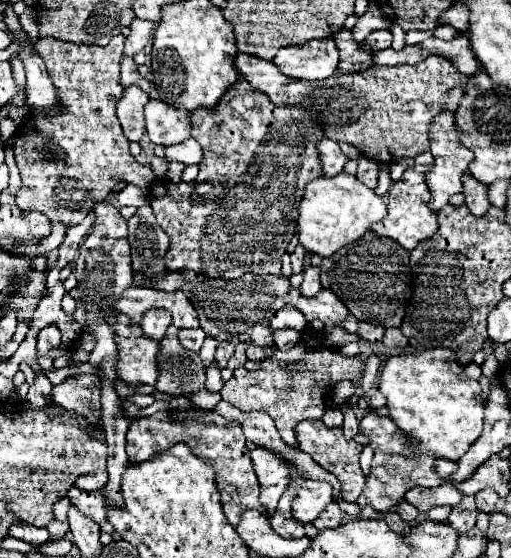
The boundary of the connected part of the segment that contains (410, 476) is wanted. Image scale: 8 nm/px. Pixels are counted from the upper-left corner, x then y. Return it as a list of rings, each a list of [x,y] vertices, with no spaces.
[[[369,411],[359,421],[359,433],[369,439],[369,445],[375,451],[371,473],[367,477],[361,497],[357,499],[357,503],[361,507],[369,505],[375,511],[385,513],[385,511],[393,509],[395,505],[399,505],[411,487],[417,487],[417,485],[419,487],[437,487],[437,485],[445,483],[457,471],[457,463],[453,463],[453,461],[445,461],[439,457],[409,455],[409,451],[405,449],[405,437],[401,437],[401,431],[397,429],[397,425],[393,425],[391,417],[383,417],[375,411]]]

